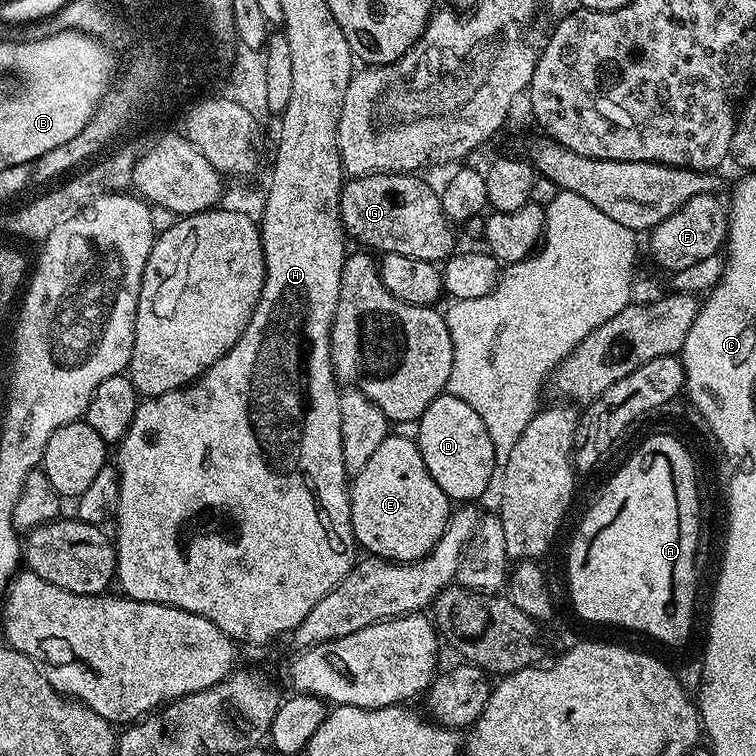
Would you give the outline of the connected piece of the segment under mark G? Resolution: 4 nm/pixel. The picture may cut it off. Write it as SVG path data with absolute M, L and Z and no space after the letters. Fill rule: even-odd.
M407 172L351 177L340 192L340 217L345 233L360 243L357 245L376 254L393 252L433 262L447 260L458 248L454 228L442 210L439 191L420 178Z

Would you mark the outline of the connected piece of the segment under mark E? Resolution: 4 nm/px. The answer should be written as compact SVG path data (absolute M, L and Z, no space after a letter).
M395 434L386 437L366 466L351 477L348 497L357 545L363 551L365 548L369 557L395 560L397 564L424 557L442 538L453 510L442 486L430 478L416 441Z

